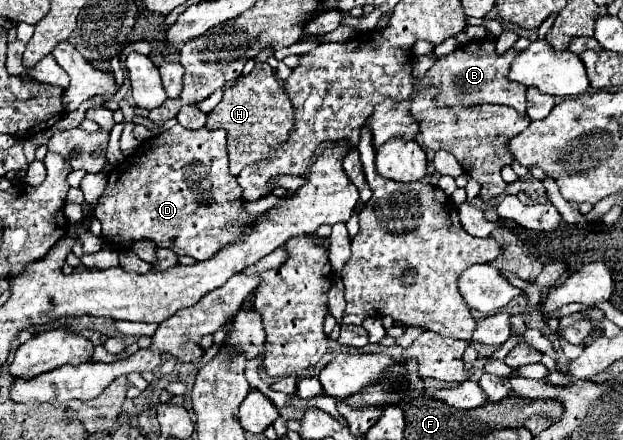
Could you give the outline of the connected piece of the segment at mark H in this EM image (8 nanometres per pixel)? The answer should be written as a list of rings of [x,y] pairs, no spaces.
[[[256,63],[250,75],[238,79],[232,87],[226,87],[222,101],[212,113],[208,113],[206,123],[206,127],[210,129],[224,129],[228,133],[228,155],[232,175],[238,175],[250,163],[272,157],[280,141],[286,141],[292,125],[292,103],[268,63]]]

